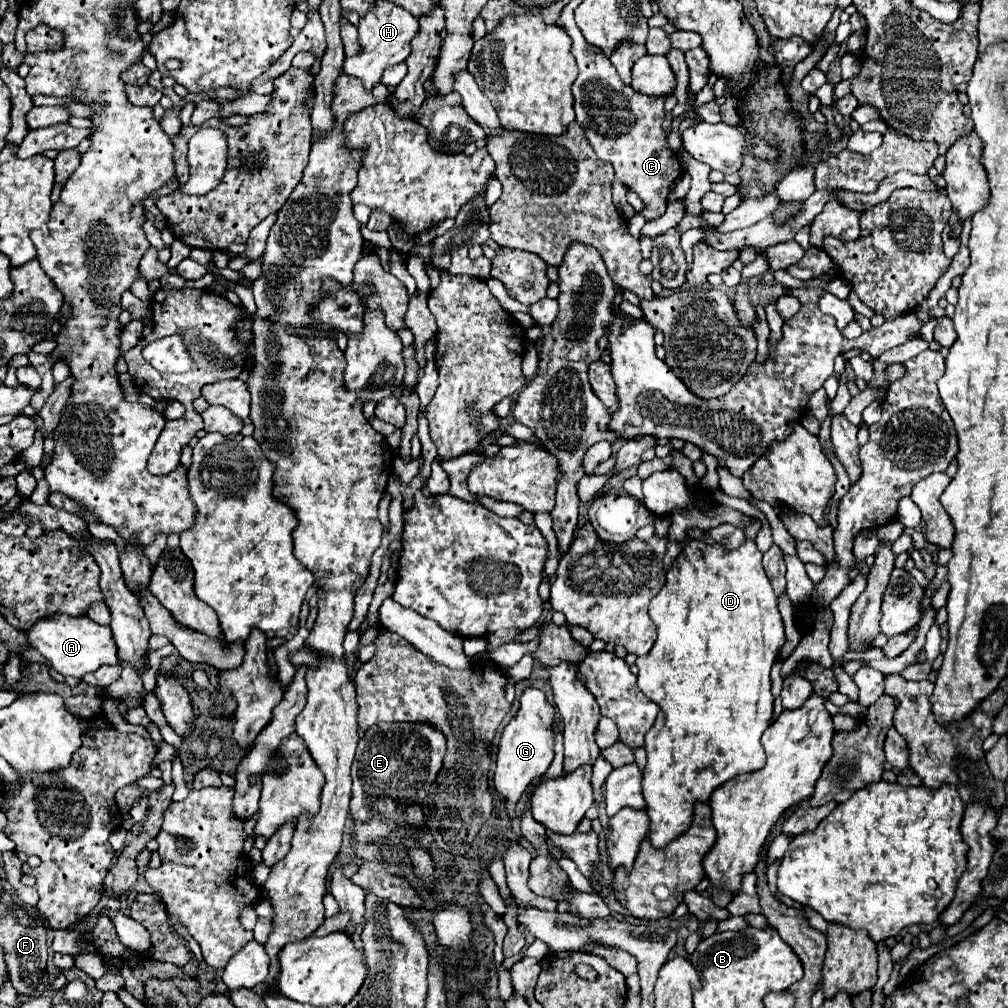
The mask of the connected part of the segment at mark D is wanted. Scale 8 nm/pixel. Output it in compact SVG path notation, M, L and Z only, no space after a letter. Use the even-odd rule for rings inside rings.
M668 468L668 470L662 470L662 472L654 472L652 476L648 476L644 480L644 504L646 508L658 516L658 518L668 518L670 520L670 530L668 530L668 540L670 542L684 542L684 550L688 552L682 552L678 554L678 558L674 560L670 572L666 574L666 584L662 586L662 590L650 600L650 618L652 622L656 624L656 630L658 630L658 638L652 646L652 650L644 656L640 656L636 660L636 666L638 666L638 688L644 692L644 696L648 696L650 700L654 700L658 706L660 706L660 712L658 712L658 718L654 722L654 726L648 730L646 734L646 752L648 752L648 764L644 768L644 780L642 780L642 790L644 790L644 800L646 800L646 810L650 814L650 840L652 840L652 846L654 848L662 848L666 846L670 840L674 840L676 836L680 836L684 830L688 830L690 826L690 820L692 820L692 808L694 808L694 802L700 800L700 802L708 802L710 794L720 786L724 784L726 780L738 776L738 774L746 774L746 772L754 772L754 770L760 770L766 762L766 756L764 756L764 748L760 744L760 736L764 734L764 730L770 726L770 720L772 720L772 704L774 704L774 696L770 692L770 668L776 660L776 652L778 648L784 644L784 622L782 622L782 616L778 612L778 598L776 594L772 592L772 584L762 568L762 552L756 548L756 542L746 538L742 546L738 546L734 552L726 552L726 548L722 548L722 544L704 544L700 540L690 540L690 528L698 528L702 532L708 532L710 528L714 526L720 526L720 524L734 524L736 528L746 528L750 526L754 520L746 514L742 514L740 510L734 510L734 508L728 508L728 506L722 506L722 504L716 504L716 502L710 502L706 510L700 508L700 500L696 496L696 490L690 486L688 488L688 482L686 478L674 470L674 468Z

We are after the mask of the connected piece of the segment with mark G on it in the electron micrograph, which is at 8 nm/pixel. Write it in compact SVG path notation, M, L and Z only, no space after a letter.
M528 686L520 696L520 708L516 716L508 722L502 732L498 756L496 756L496 772L494 772L494 788L498 794L506 798L508 814L514 816L514 804L520 800L522 792L528 784L544 774L554 758L554 716L556 708L546 700L546 694L540 688Z

